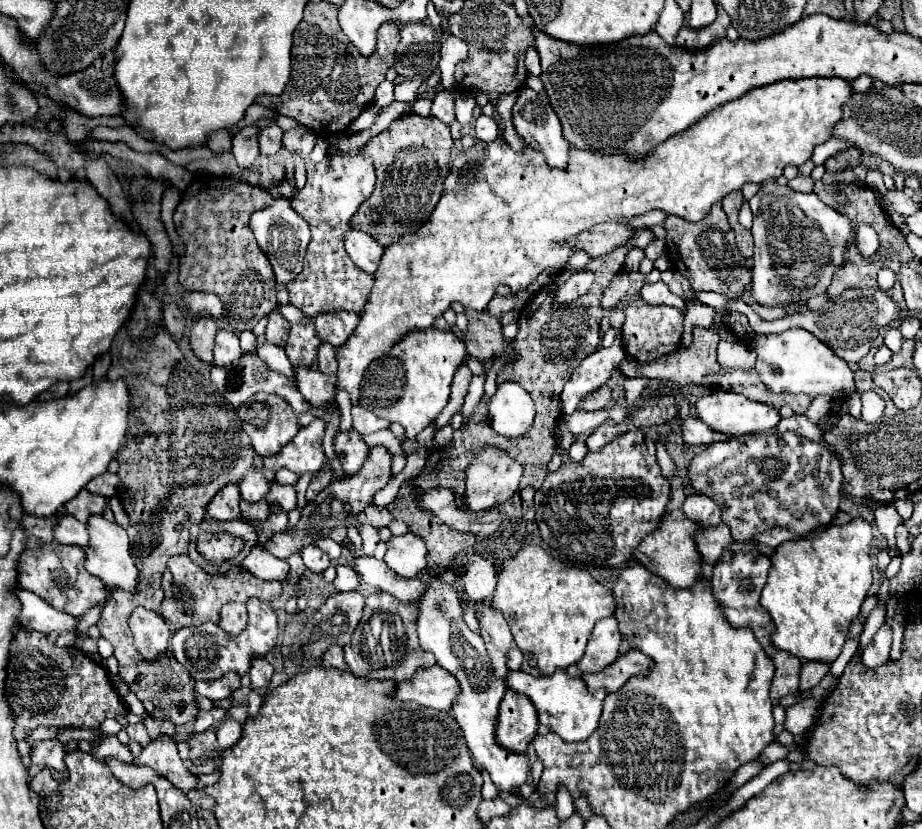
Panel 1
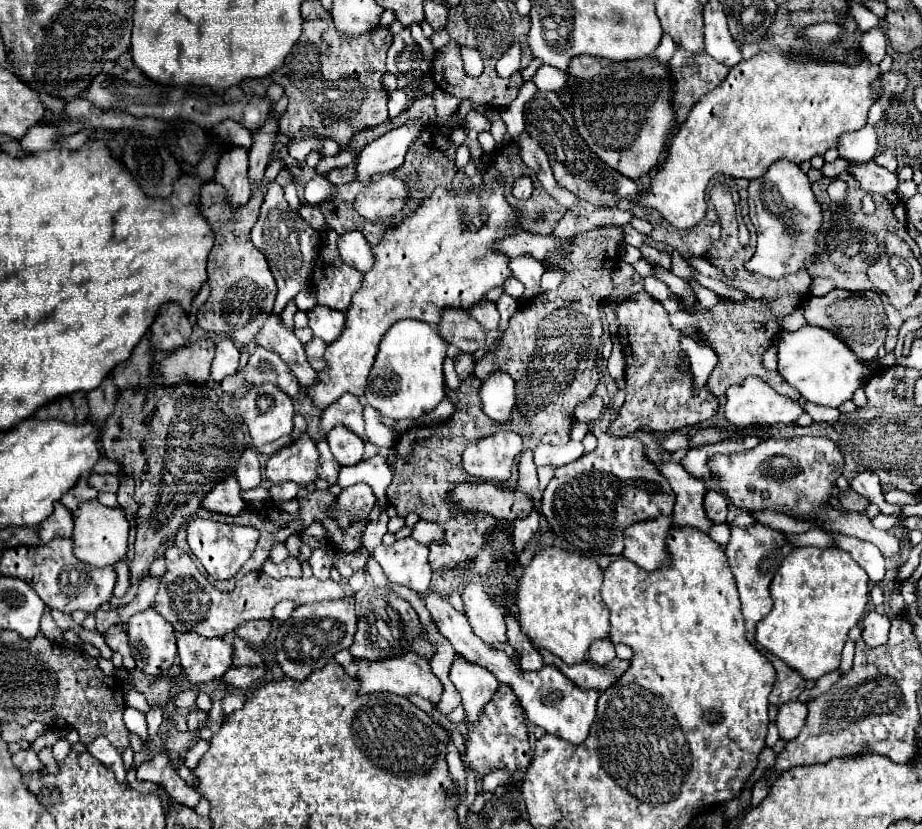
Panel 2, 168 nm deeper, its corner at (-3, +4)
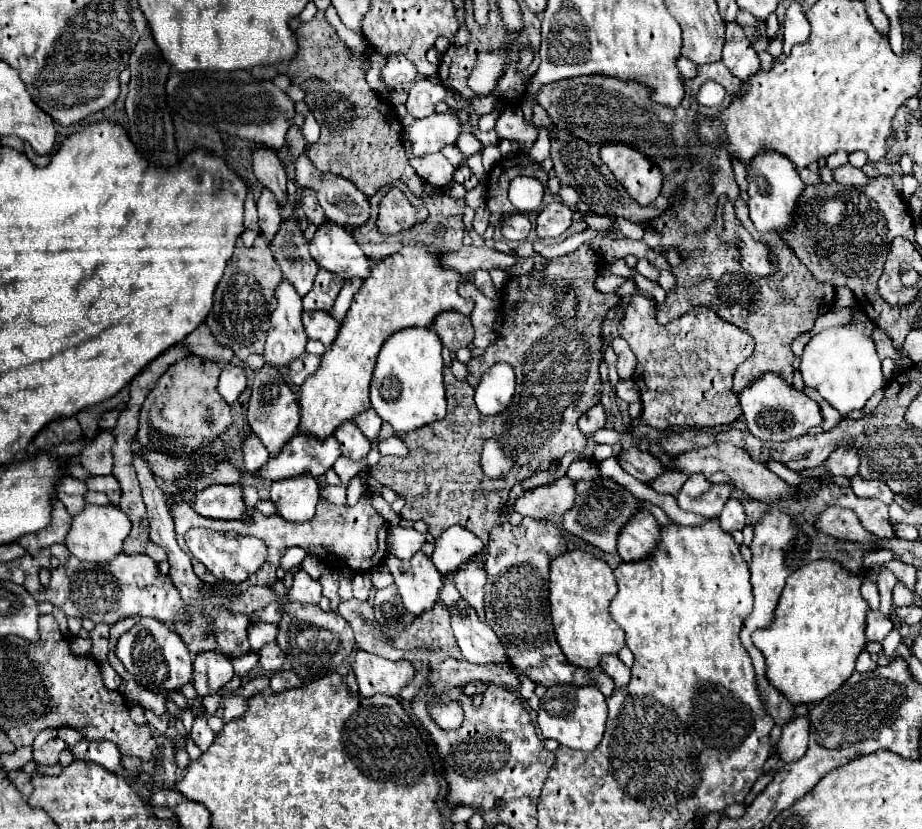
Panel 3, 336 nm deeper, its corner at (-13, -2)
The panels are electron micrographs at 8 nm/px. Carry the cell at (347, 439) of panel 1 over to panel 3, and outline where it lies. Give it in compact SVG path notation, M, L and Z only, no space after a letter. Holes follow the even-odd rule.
M353 420L343 422L343 426L339 426L339 430L335 430L335 438L343 450L343 456L347 456L351 460L361 460L371 450L371 442L363 436L363 432L357 428L357 424Z

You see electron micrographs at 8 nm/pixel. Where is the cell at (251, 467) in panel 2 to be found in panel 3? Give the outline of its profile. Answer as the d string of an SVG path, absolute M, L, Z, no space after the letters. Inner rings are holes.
M245 434L243 438L243 462L245 462L245 470L249 474L255 474L269 458L267 448L263 446L263 442L253 434Z

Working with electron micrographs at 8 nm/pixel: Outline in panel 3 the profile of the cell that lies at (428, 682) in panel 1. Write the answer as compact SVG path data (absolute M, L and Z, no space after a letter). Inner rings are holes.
M357 650L351 662L351 670L359 684L359 694L369 698L375 694L399 696L399 690L413 678L415 668L409 662L393 662L365 650Z

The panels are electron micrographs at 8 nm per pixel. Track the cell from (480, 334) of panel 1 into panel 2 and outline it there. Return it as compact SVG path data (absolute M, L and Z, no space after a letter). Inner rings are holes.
M447 308L439 326L439 334L453 346L463 352L473 354L475 350L485 346L485 330L483 326L469 316L467 310L461 308Z

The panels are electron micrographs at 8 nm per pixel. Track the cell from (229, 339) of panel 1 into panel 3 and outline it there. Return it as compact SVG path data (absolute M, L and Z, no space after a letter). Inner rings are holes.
M227 364L221 372L221 378L219 378L219 386L217 386L217 392L221 394L221 398L227 402L227 404L233 404L241 392L247 388L247 376L245 376L245 370L241 366L233 366L233 364Z

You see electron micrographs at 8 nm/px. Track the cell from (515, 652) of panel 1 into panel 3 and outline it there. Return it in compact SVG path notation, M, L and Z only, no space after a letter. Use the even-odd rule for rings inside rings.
M463 598L447 606L451 612L451 628L463 656L476 664L505 663L505 644L485 622L479 620L475 608Z

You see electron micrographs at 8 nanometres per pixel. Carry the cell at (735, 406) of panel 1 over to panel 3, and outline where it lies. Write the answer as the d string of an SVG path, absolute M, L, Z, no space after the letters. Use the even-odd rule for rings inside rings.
M765 374L757 378L739 394L739 400L749 432L763 442L785 442L791 438L799 438L807 434L809 428L821 426L823 422L819 404L775 374Z

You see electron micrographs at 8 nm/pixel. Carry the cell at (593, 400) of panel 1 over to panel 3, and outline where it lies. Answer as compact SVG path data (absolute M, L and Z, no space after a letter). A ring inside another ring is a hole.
M601 404L593 406L591 410L587 410L581 418L579 418L579 430L585 436L591 436L593 432L597 432L599 428L605 428L605 410Z

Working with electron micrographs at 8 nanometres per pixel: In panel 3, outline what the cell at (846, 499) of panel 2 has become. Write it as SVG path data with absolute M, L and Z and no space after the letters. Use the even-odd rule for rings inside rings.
M817 476L805 478L799 486L797 492L791 496L781 496L781 506L773 506L769 508L753 526L755 530L755 538L751 544L751 554L753 554L753 562L751 562L751 584L753 584L753 596L755 596L755 608L751 612L751 616L747 618L747 622L743 624L741 630L741 640L743 646L747 648L749 656L753 658L755 664L755 672L757 672L757 688L765 706L765 712L771 714L771 718L775 720L775 724L785 726L795 710L795 706L791 706L787 700L783 700L783 694L777 694L777 690L765 680L765 660L763 654L753 646L751 642L751 634L759 628L765 628L769 622L773 622L773 612L777 606L777 598L785 586L785 580L789 574L793 574L797 568L801 568L807 562L813 560L835 560L839 562L843 568L847 568L847 572L859 576L865 574L867 568L863 566L863 556L871 550L877 550L877 542L849 542L849 540L835 540L829 536L823 536L823 532L819 532L815 528L815 522L819 518L819 514L827 508L827 506L843 506L843 508L851 508L857 518L861 520L861 526L873 534L875 540L891 540L895 536L893 526L889 524L889 516L887 516L887 504L879 502L879 500L871 500L871 498L859 498L853 494L853 490L849 486L837 486L829 480L821 480Z

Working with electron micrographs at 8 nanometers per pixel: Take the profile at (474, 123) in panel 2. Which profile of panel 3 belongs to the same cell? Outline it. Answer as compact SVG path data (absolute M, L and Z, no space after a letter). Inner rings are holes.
M509 110L509 114L503 112L495 124L495 130L499 138L519 142L519 146L525 146L525 150L529 150L537 140L537 128L523 118L521 110Z

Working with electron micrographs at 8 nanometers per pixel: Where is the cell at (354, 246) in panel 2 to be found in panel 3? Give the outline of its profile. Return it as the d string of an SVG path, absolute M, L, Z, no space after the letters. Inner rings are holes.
M339 224L319 226L309 242L311 258L325 270L349 280L353 276L367 278L371 272L371 260L353 240L351 232Z

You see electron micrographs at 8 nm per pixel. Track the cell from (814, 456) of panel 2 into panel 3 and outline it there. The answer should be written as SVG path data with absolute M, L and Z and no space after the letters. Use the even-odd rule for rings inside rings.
M839 446L837 450L831 452L825 466L827 466L827 472L833 476L851 478L857 474L857 468L859 468L859 454L853 446Z

